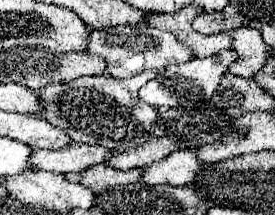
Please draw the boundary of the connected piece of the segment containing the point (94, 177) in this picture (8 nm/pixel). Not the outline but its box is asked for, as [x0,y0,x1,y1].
[79,164,139,194]

